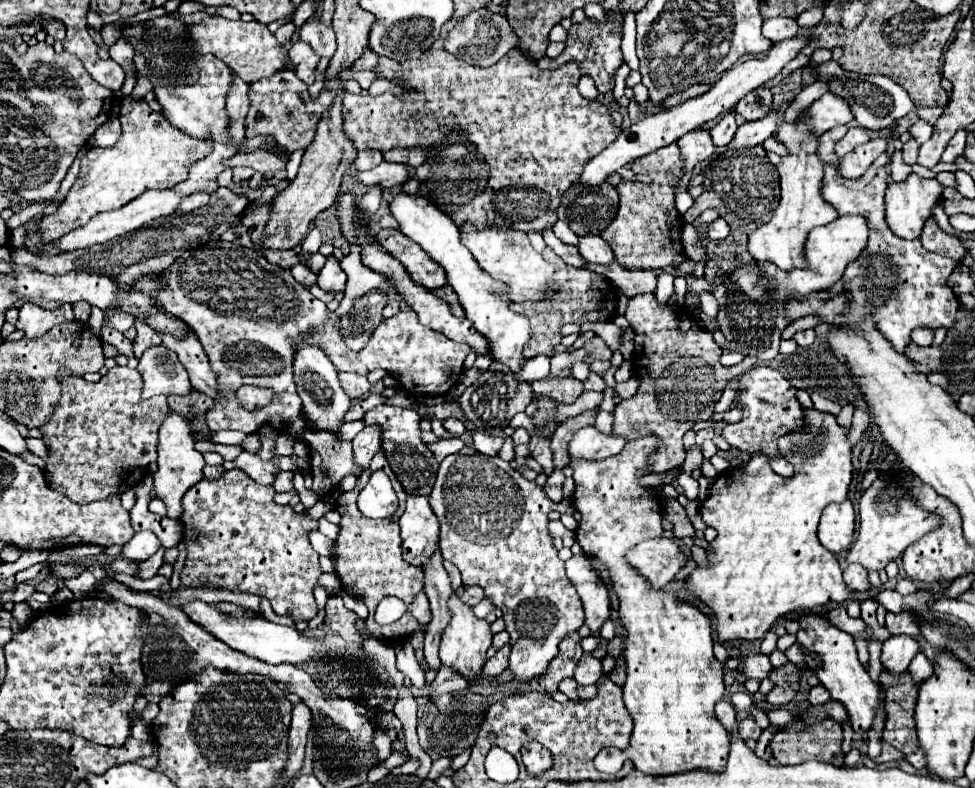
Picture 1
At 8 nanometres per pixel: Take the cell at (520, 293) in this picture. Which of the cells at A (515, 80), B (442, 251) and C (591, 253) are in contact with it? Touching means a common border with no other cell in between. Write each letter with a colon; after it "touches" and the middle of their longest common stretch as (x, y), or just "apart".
A: touches (492, 225)
B: touches (480, 268)
C: apart

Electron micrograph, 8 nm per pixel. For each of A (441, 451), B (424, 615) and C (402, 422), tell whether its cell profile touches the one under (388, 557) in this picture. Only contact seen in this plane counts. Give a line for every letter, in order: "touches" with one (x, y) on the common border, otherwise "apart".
A: apart
B: touches (416, 618)
C: touches (394, 472)

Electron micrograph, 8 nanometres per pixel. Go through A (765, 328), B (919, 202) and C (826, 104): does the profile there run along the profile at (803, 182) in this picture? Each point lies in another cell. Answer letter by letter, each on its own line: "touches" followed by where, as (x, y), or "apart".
A: touches (804, 250)
B: apart
C: touches (809, 125)

